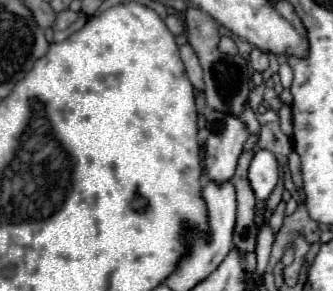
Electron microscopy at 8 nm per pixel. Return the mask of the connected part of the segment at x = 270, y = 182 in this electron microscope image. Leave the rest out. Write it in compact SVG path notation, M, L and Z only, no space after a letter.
M258 149L248 169L248 179L256 193L256 199L268 199L278 183L278 161L272 151Z

